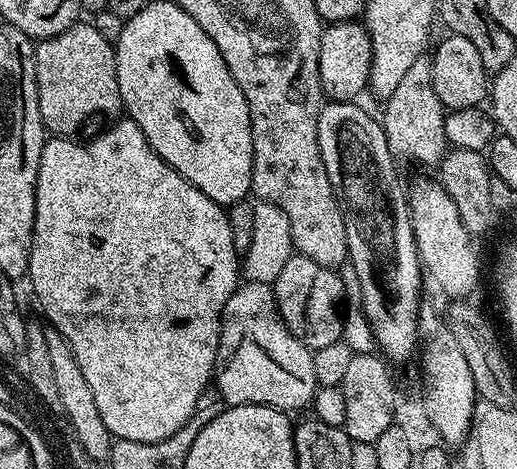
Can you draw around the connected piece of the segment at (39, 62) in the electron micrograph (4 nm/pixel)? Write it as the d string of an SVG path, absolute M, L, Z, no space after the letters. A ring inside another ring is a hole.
M83 24L71 25L61 31L61 35L44 37L35 47L35 78L41 119L44 130L56 137L90 139L104 129L110 129L124 112L121 91L117 87L114 44L107 41L105 35L95 29L94 24Z

